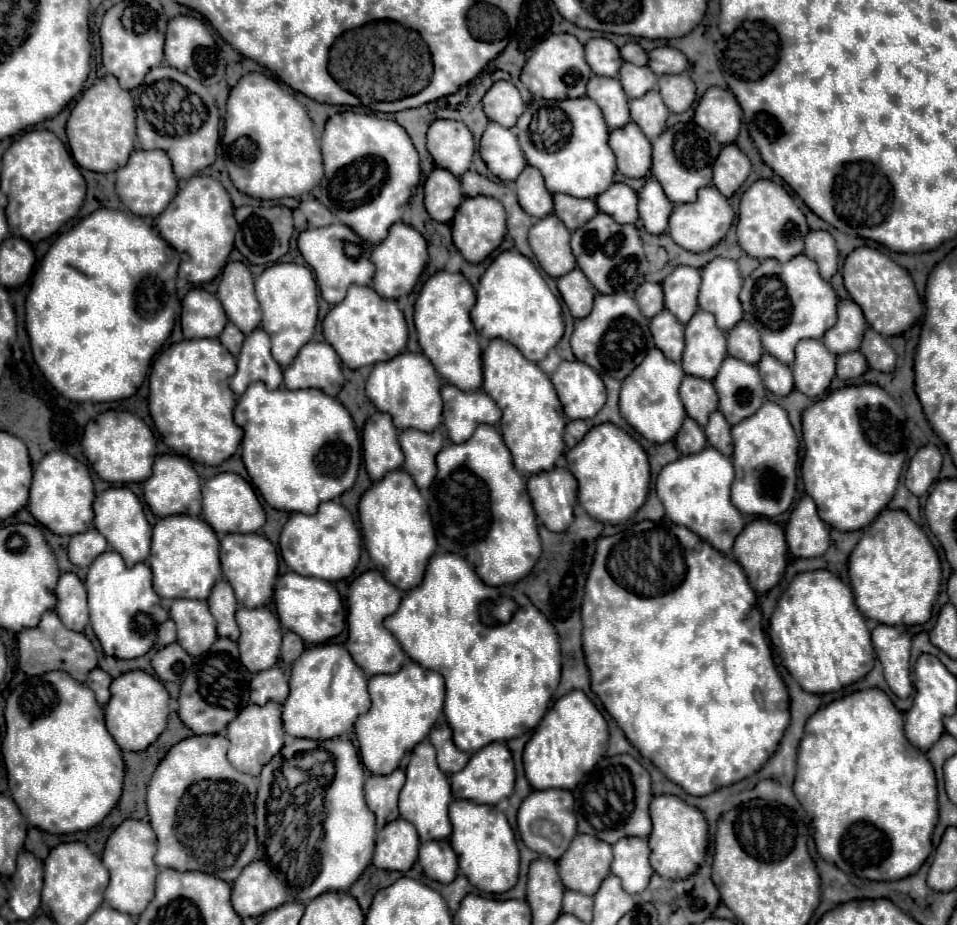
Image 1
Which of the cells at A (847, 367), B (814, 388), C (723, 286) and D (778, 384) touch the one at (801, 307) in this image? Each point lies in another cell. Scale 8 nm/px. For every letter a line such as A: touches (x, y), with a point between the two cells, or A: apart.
A: apart
B: touches (796, 346)
C: touches (740, 300)
D: touches (777, 359)

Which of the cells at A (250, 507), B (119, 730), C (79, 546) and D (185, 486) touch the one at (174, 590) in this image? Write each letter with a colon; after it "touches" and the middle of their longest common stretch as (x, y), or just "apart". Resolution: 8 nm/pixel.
A: touches (210, 526)
B: apart
C: apart
D: touches (180, 514)

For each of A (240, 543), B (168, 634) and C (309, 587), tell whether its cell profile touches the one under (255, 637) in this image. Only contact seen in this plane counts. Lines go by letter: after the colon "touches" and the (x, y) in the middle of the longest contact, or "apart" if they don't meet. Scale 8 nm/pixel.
A: touches (253, 607)
B: apart
C: touches (279, 619)

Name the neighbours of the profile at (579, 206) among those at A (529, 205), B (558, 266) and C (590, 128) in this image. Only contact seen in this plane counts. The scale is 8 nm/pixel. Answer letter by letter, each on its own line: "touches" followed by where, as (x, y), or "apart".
A: touches (553, 202)
B: touches (562, 221)
C: touches (572, 195)

